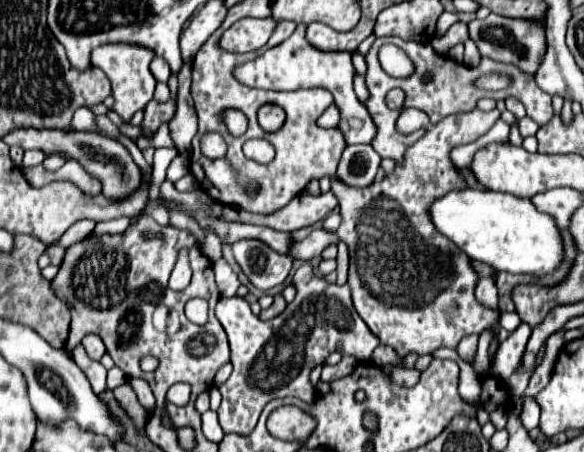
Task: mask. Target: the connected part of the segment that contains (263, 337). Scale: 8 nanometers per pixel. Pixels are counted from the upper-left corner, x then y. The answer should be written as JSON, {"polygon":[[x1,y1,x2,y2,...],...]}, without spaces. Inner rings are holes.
{"polygon":[[307,263,295,271,291,283,297,289,295,299,287,303,285,311,271,321,261,321,257,315,253,315,249,303,239,296,222,296,215,307,215,315,229,337,233,365,231,377,219,387,223,399,217,415,225,433,249,435,255,429,263,407,271,399,299,397,311,403,315,399,315,387,311,387,309,373,333,351,339,349,341,355,367,361,379,345,379,339,357,315,347,285,327,283,325,279,317,277],[259,359,265,359,267,365,257,367],[259,369,265,373,259,375],[257,377,261,377,261,385,257,385]]}

